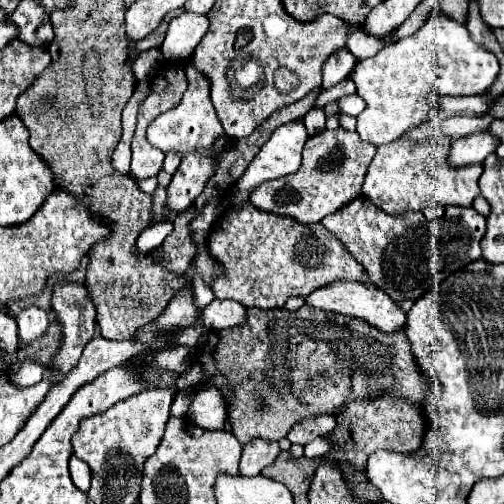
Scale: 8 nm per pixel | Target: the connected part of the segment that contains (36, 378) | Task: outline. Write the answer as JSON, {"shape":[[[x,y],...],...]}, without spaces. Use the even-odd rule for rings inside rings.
{"shape":[[[25,359],[19,367],[19,371],[11,377],[11,385],[15,387],[31,387],[33,383],[39,383],[43,379],[43,365],[39,365],[33,359]]]}

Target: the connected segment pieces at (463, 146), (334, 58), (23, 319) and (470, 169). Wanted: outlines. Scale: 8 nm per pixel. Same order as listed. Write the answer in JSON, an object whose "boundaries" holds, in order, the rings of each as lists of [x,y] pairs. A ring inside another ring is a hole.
{"boundaries":[[[[489,131],[461,137],[455,141],[455,157],[451,157],[451,161],[455,165],[483,163],[485,157],[497,149],[497,145],[499,145],[499,137],[495,137]]],[[[347,47],[343,51],[337,51],[337,55],[331,55],[331,59],[327,59],[327,63],[323,65],[321,89],[327,91],[327,89],[335,87],[339,81],[347,79],[351,75],[353,67],[355,67],[355,57],[349,53]]],[[[29,305],[15,317],[15,321],[19,327],[19,339],[23,341],[23,345],[29,345],[45,335],[45,329],[49,325],[49,315],[45,309]]],[[[431,135],[423,141],[399,139],[395,143],[379,147],[367,171],[367,177],[363,183],[363,195],[371,199],[381,211],[391,215],[405,213],[405,211],[419,211],[431,205],[471,207],[471,203],[481,195],[477,181],[479,181],[479,175],[483,173],[483,167],[481,165],[453,167],[449,163],[451,141],[453,139],[447,135]],[[429,145],[443,145],[445,151],[429,149]]]]}

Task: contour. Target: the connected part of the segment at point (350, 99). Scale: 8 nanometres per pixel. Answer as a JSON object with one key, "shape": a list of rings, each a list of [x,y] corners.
{"shape":[[[353,93],[353,95],[341,97],[341,99],[339,99],[339,107],[341,107],[341,113],[351,115],[351,117],[357,117],[359,111],[365,109],[365,101],[363,101],[357,93]]]}

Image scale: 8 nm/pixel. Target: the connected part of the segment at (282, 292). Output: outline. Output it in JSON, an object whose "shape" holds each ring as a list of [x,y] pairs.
{"shape":[[[249,201],[243,205],[229,207],[215,223],[207,237],[209,253],[215,263],[223,267],[223,273],[217,275],[211,283],[211,289],[217,299],[235,299],[245,307],[257,309],[277,309],[287,303],[289,297],[307,297],[315,289],[333,283],[335,279],[361,279],[365,275],[363,267],[351,257],[343,243],[329,233],[321,223],[303,225],[291,217],[279,217],[267,211],[257,209]]]}

